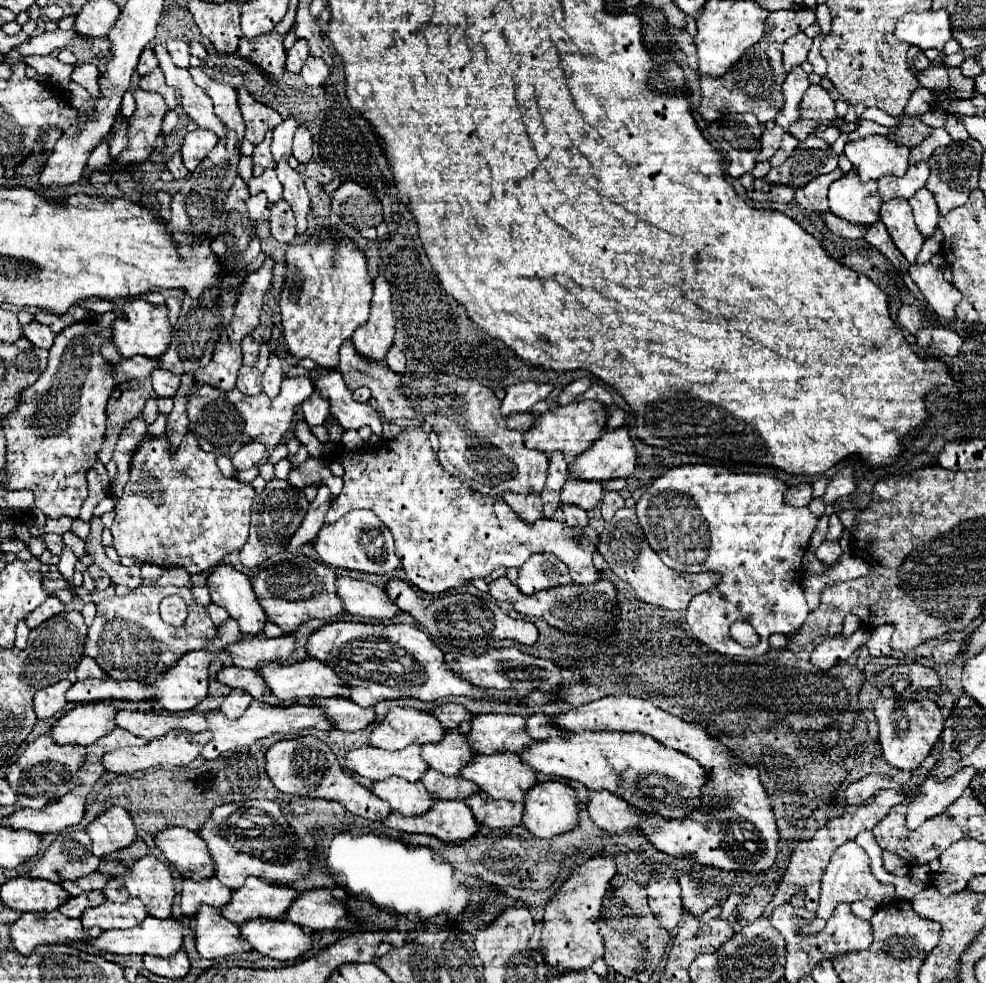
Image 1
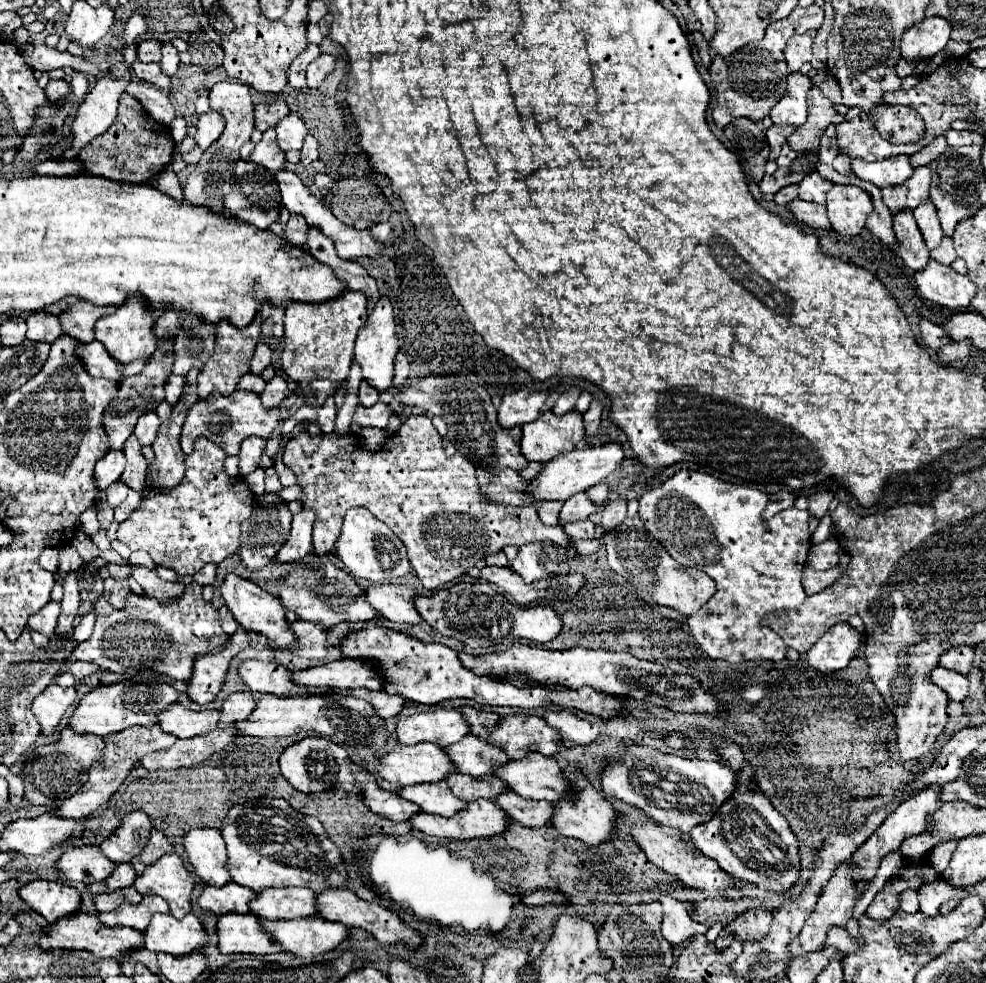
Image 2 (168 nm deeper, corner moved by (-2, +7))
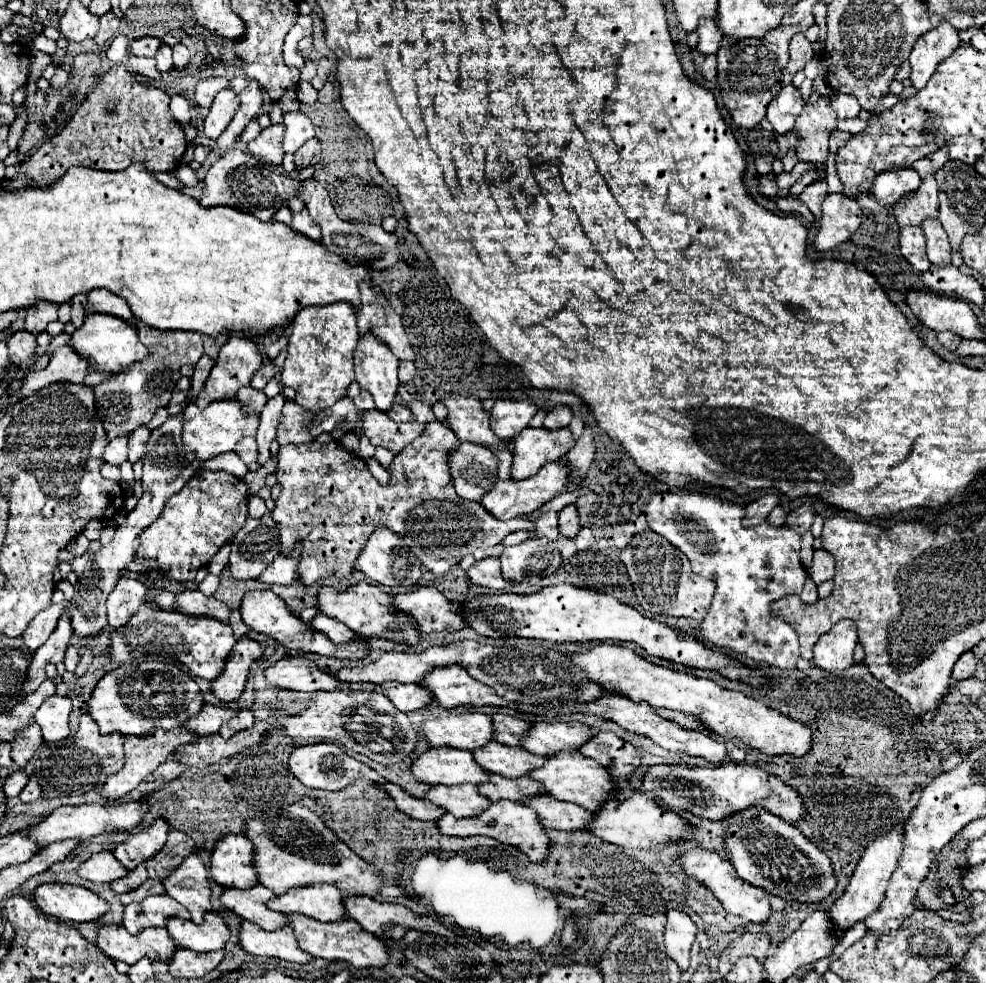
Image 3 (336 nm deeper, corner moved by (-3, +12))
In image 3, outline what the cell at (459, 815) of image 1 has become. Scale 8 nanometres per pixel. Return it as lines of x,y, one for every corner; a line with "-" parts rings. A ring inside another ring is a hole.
496,801
492,803
484,813
468,819
456,819
450,813
444,813
438,821
436,827
444,835
456,835
456,837
470,837
470,835
488,835
494,837
496,841
504,845
514,845
522,849
532,861
542,861
546,857
546,847
548,847
548,837
544,827
538,823
538,817
534,809
522,805
522,803
512,803
512,801

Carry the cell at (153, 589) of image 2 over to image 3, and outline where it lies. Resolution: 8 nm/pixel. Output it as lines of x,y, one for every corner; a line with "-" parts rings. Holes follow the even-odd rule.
182,591
176,593
176,601
174,601
174,609
180,613
188,613
188,615
208,615
208,617
216,617
224,623
228,623
228,613
230,609
220,603
214,597
206,597
200,591

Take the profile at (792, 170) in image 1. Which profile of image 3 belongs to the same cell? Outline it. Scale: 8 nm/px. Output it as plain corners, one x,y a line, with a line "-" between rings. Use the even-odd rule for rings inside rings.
774,173
762,175
762,177
760,177
760,193
766,195
766,197
774,197
774,189
778,189
778,185
776,185
776,175
774,175

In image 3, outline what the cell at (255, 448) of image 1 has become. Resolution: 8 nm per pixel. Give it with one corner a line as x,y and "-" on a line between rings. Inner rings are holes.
244,437
244,439
236,445
234,451
238,453
238,457
240,457
246,465
254,463
256,457
258,457
258,445
256,445
256,439
254,439
254,437

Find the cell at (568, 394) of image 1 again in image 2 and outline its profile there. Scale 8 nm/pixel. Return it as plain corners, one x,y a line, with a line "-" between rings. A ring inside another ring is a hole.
571,388
571,390
563,392
563,394
559,396
559,400
555,402
555,406
553,406
553,414
559,414
559,416
567,414
569,410
575,408
577,398
579,398
579,388

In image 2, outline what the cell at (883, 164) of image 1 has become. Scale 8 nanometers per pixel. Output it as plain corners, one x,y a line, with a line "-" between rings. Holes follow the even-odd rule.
895,156
879,162
863,162
857,158
853,162
853,172
857,178
867,180
879,188
885,188
903,184
907,178
911,178
913,168
907,156

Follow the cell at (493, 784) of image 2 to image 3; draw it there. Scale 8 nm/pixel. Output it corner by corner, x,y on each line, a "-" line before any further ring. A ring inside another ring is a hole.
496,773
490,775
488,781
478,785
478,793
488,797
490,801
500,801
500,799
510,799
510,801
522,801
528,795
538,795
544,793
536,781
530,777
518,777
518,779
506,779

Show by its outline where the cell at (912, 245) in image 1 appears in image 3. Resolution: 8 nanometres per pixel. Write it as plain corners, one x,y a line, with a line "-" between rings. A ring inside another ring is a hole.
916,225
900,229
900,253
916,271
928,271
932,265
926,257
924,233

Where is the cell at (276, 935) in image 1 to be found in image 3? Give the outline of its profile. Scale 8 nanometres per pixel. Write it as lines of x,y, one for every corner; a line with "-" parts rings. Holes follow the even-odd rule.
292,913
286,915
288,917
288,925
292,927
296,939
298,939
298,947
306,953
310,953
312,957
322,957
326,961
348,961
354,967
384,967
386,965
386,957
388,957
388,947
384,943
380,943
380,939
376,939
372,933
364,931
354,919
346,917
342,921
332,921
332,923
322,923
316,919
308,919
304,915

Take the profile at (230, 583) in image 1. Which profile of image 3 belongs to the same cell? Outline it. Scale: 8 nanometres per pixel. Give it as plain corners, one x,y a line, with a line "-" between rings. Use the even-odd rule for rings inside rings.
260,589
260,591
248,591
242,599
242,607
240,607
240,615
242,621
258,631
264,633
268,637
272,637
274,641
278,641
280,645
284,645
286,649
294,649
294,651
310,651
310,653
320,653
320,655
328,655
328,657
340,657
340,659
362,659
366,657
366,645
364,641
350,641
346,645
332,645
332,641
328,641
328,637
324,637
320,631
312,629
310,625
302,623
288,607
286,603
274,595
270,589

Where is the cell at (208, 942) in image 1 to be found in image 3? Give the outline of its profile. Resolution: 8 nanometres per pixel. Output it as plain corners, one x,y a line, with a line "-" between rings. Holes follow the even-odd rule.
242,921
238,929
238,943
244,951
258,957
278,957
292,963
308,963
312,957
298,949
292,929
280,927
276,931
264,931
250,921

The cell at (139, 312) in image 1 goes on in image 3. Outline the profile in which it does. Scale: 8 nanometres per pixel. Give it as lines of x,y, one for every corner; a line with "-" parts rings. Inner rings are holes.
106,313
86,315
84,325
74,331
70,343
76,351
80,351
80,355
92,359
92,367
96,371
116,373
116,371
122,371
128,365
132,365
136,361
144,361
148,357
148,347
142,345
138,339
138,327
120,317
106,315

